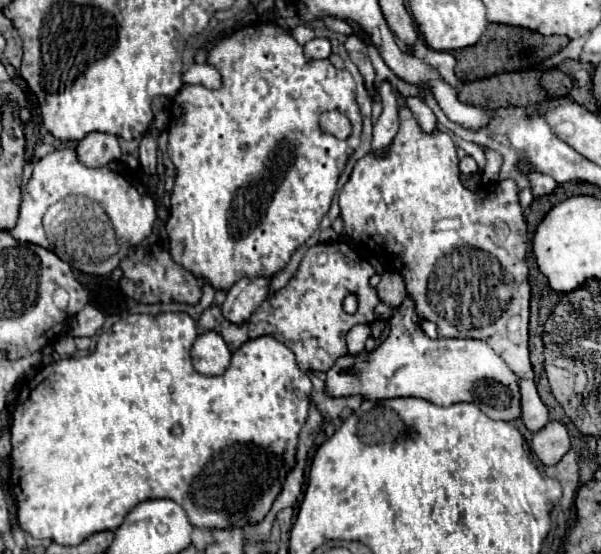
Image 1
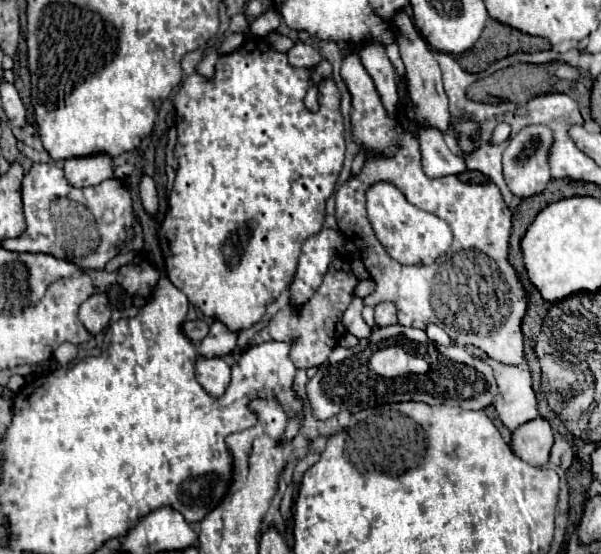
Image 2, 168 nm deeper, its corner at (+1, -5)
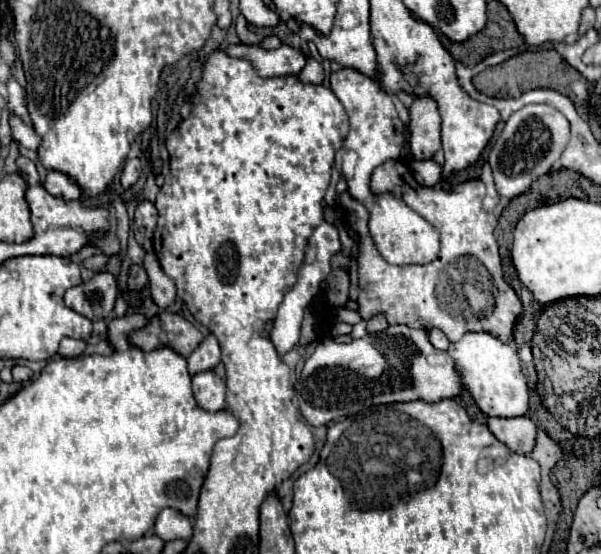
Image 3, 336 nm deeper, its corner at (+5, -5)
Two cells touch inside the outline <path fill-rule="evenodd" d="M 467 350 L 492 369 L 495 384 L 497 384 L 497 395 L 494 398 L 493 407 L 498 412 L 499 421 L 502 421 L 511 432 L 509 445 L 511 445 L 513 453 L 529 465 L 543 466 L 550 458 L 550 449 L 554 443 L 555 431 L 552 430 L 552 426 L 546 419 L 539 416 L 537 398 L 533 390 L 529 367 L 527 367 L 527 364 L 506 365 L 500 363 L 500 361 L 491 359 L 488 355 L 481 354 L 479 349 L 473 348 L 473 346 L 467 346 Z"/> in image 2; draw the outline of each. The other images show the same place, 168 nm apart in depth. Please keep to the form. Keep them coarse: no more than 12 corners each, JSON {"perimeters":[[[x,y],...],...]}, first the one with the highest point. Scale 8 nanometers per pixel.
{"perimeters":[[[467,350],[492,369],[493,407],[510,432],[539,417],[527,364]],[[539,416],[515,427],[509,445],[540,467],[550,458],[555,431]]]}

